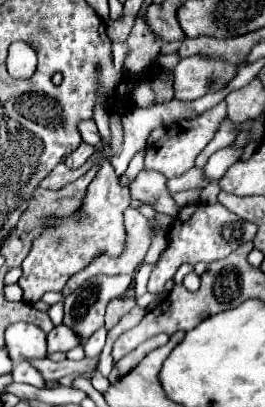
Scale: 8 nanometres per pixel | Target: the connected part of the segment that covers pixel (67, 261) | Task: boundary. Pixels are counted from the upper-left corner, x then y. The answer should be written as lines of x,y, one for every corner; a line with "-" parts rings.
103,162
97,176
87,188
87,194
73,216
53,218
49,216
41,234
35,236
31,252
23,260
23,276
19,278
19,286
23,290
23,300
27,304
35,304
45,292
61,292
67,280
87,268
91,260
101,254
117,258
125,250
127,230
123,224
123,210
129,208
131,196
129,190
119,186
119,178
109,162

